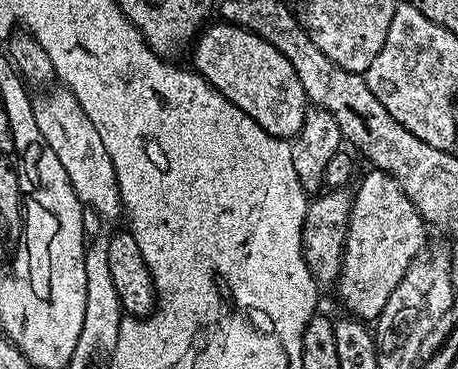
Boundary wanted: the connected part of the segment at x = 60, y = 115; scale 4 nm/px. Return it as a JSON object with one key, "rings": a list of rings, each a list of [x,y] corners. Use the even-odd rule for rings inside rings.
{"rings":[[[64,89],[46,90],[32,100],[35,113],[35,125],[39,125],[39,133],[43,133],[43,141],[51,145],[55,157],[59,157],[59,165],[63,165],[63,173],[67,173],[67,181],[71,181],[71,189],[79,197],[82,205],[95,209],[95,213],[105,221],[122,218],[121,194],[115,177],[115,165],[111,165],[112,156],[107,153],[105,139],[99,137],[95,123],[87,113],[83,113],[81,100]]]}

